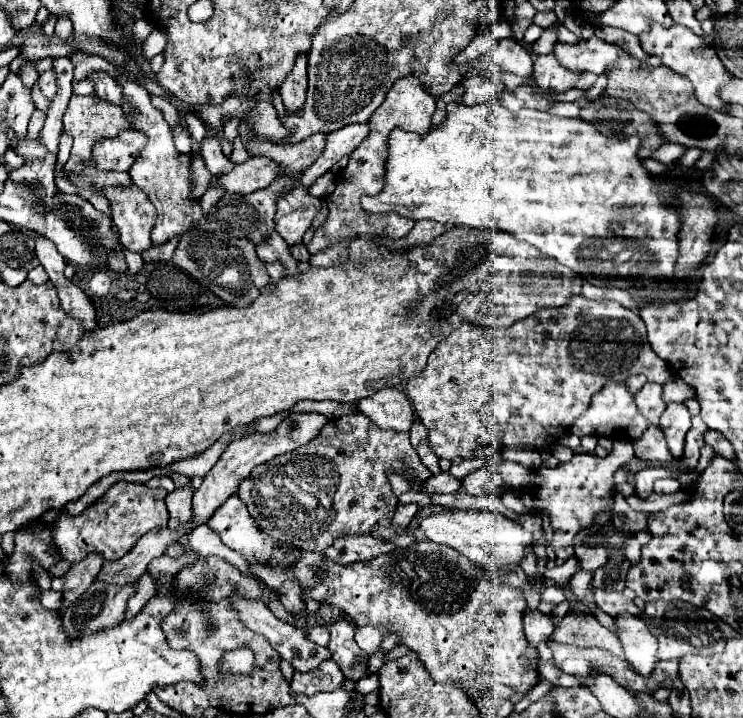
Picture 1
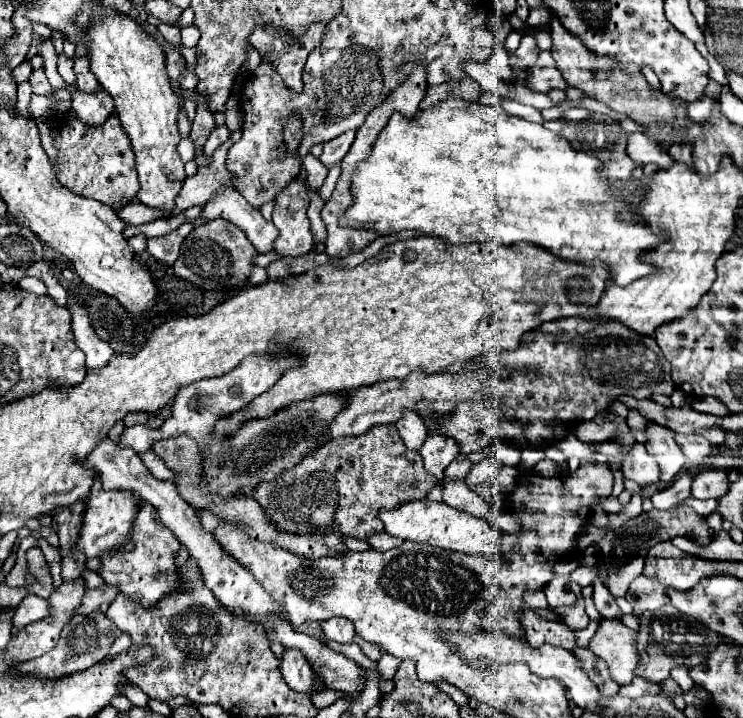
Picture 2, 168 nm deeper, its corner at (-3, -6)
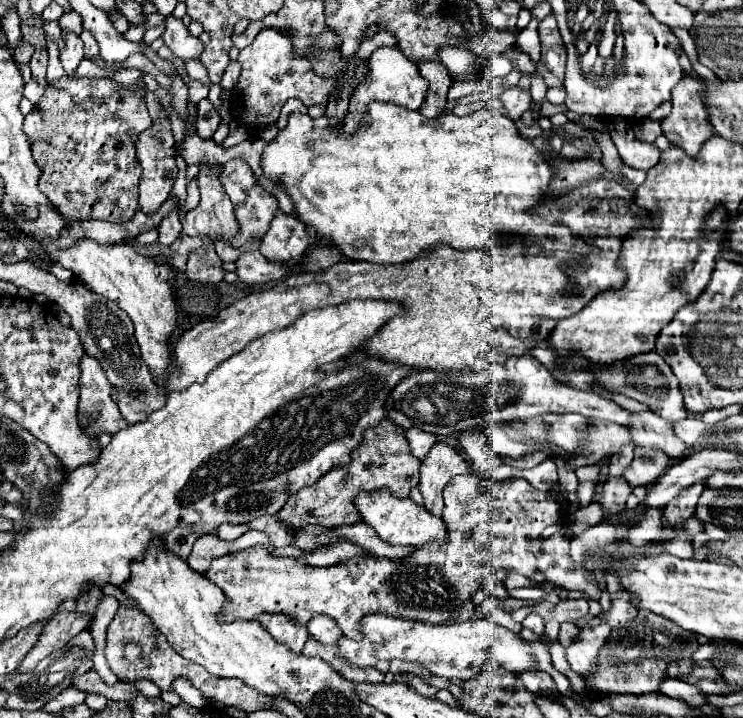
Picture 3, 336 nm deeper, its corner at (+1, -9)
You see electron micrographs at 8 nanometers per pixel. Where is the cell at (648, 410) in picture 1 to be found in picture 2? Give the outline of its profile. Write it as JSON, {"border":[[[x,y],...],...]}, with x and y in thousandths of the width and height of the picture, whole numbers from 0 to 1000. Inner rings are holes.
{"border":[[[849,571],[844,585],[847,585],[847,596],[852,599],[855,616],[867,617],[871,613],[871,596],[876,593],[876,585],[857,571]]]}

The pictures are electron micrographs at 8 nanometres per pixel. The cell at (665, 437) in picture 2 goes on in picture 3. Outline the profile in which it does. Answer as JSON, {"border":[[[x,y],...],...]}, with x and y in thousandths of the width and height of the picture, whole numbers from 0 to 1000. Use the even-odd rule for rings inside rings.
{"border":[[[855,623],[855,639],[852,645],[838,656],[838,667],[849,675],[873,675],[887,664],[903,645],[903,636],[898,636],[892,628],[871,628],[863,623]]]}

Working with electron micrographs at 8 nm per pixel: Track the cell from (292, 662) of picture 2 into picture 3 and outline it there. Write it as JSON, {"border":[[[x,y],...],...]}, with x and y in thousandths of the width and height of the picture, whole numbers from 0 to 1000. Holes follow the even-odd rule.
{"border":[[[349,854],[343,859],[343,865],[349,865],[367,890],[389,898],[389,904],[394,909],[405,909],[416,882],[408,870],[400,870],[394,865],[394,859],[384,859],[384,857],[373,857],[373,854]]]}

